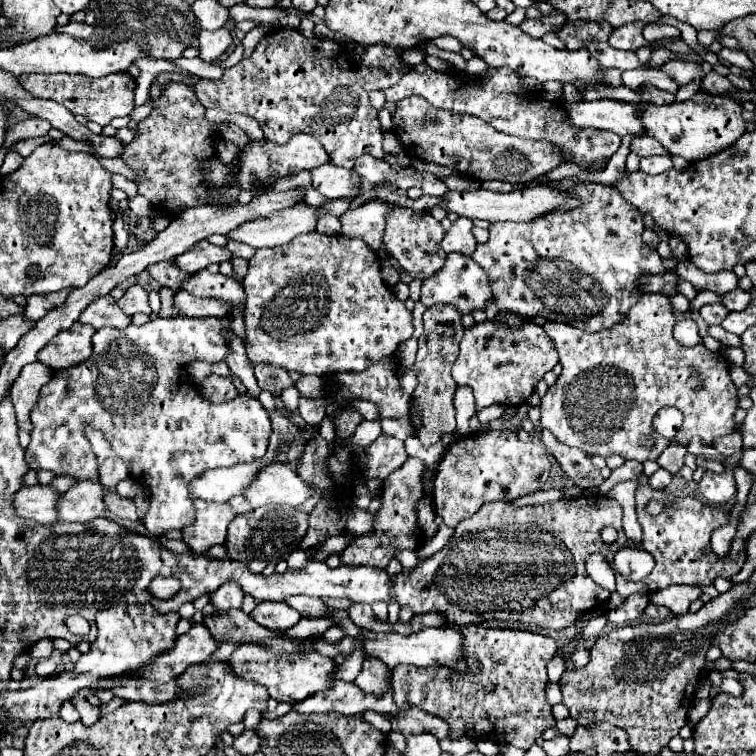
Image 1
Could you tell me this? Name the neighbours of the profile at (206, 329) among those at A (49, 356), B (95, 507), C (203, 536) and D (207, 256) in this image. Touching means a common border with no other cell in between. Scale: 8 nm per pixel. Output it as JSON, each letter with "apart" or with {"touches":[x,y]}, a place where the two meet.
{"A":{"touches":[83,360]},"B":{"touches":[88,478]},"C":{"touches":[194,515]},"D":"apart"}

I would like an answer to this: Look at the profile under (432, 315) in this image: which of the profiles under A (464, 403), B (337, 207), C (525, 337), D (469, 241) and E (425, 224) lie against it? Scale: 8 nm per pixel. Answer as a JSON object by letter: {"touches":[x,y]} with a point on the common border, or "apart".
{"A":{"touches":[454,409]},"B":"apart","C":{"touches":[456,359]},"D":"apart","E":"apart"}

